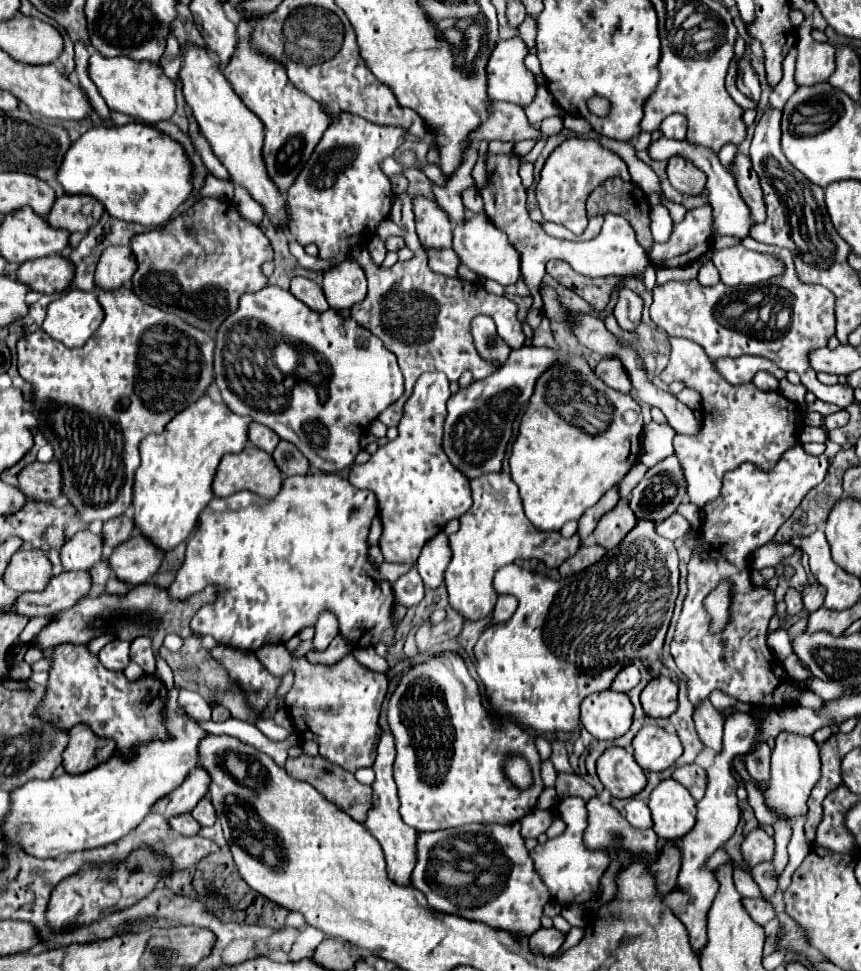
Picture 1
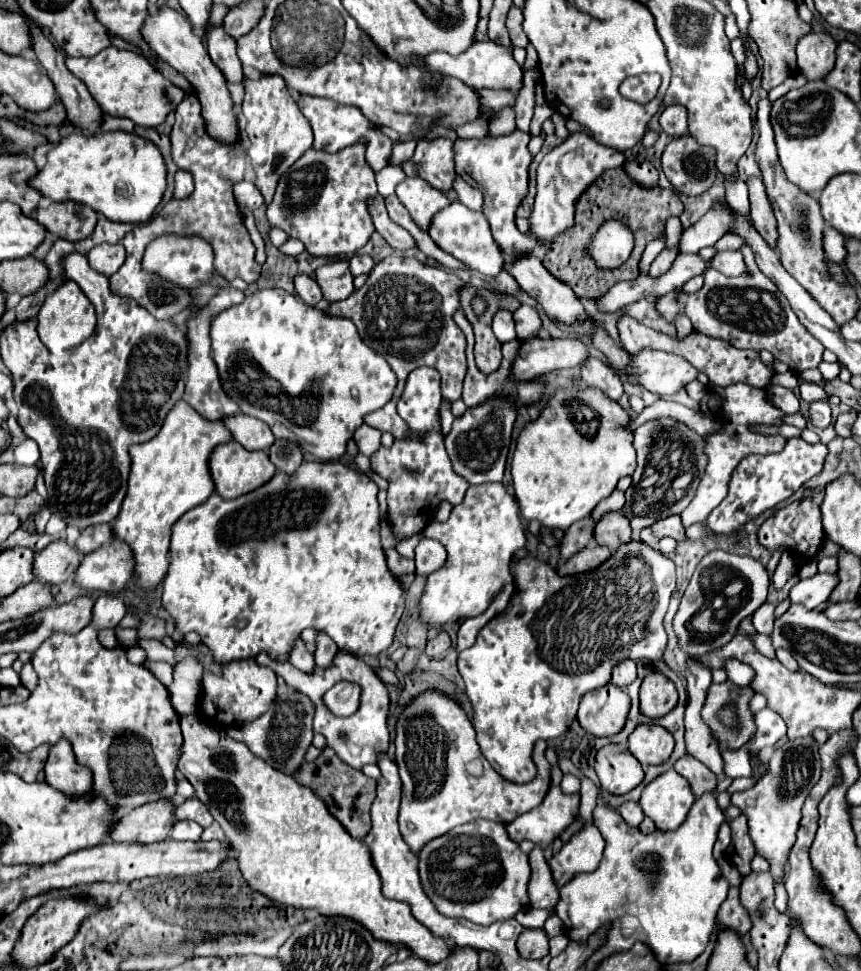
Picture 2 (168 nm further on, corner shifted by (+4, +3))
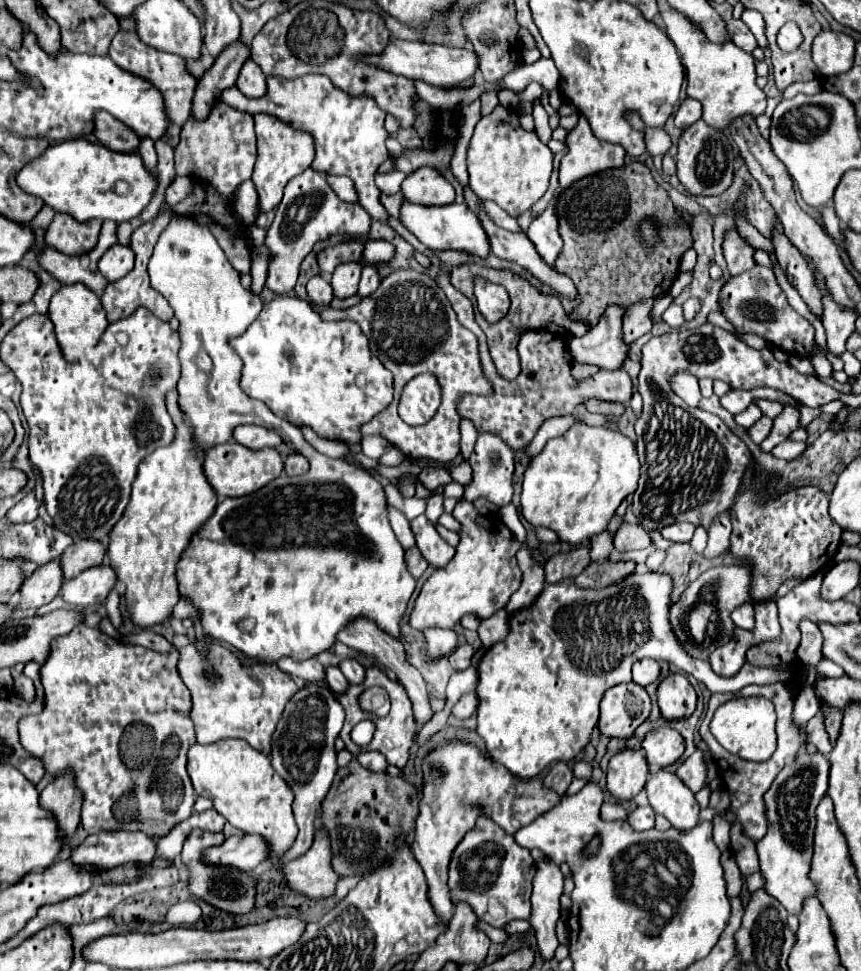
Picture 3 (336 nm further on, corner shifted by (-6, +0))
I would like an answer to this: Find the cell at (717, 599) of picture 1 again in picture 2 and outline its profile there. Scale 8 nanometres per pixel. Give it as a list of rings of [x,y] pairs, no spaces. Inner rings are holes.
[[[724,550],[708,552],[696,566],[690,586],[682,596],[680,608],[674,618],[674,632],[680,638],[680,648],[684,650],[684,654],[698,656],[718,648],[720,644],[730,642],[732,636],[736,634],[740,620],[766,602],[768,586],[770,576],[762,566],[762,562],[748,556],[736,556]],[[732,574],[744,580],[744,586],[742,590],[738,590],[738,594],[732,594]],[[706,624],[708,628],[702,628]]]

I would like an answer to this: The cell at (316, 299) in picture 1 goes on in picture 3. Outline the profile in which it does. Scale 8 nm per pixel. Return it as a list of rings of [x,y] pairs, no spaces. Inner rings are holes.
[[[320,275],[312,277],[312,279],[308,281],[306,289],[308,289],[308,299],[310,299],[310,303],[314,303],[316,307],[328,307],[330,301],[332,301],[332,297],[334,297],[330,283],[324,281]]]

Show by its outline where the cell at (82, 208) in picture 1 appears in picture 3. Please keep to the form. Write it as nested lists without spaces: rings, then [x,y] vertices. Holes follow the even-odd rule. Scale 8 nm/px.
[[[56,213],[54,221],[46,229],[44,241],[64,255],[84,255],[96,247],[100,225],[102,221],[98,219],[90,219],[90,223],[78,223],[70,215]]]

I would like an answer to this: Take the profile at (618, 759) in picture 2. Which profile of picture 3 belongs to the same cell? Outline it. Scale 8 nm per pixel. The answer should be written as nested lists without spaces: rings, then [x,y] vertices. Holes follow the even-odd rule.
[[[622,749],[618,751],[606,771],[608,791],[618,801],[634,799],[646,785],[648,779],[648,763],[644,751],[636,749]]]

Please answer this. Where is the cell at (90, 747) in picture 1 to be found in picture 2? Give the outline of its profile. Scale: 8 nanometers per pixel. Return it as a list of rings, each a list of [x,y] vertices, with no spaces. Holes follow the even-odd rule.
[[[58,740],[50,748],[50,758],[44,772],[46,782],[68,796],[82,796],[92,788],[92,774],[88,768],[78,764],[68,740]]]

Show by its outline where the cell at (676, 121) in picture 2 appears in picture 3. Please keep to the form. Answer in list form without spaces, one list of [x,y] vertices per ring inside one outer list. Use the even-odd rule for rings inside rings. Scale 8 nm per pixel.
[[[686,97],[674,115],[674,123],[678,129],[686,129],[692,123],[696,123],[700,117],[702,117],[702,105],[696,99]]]

